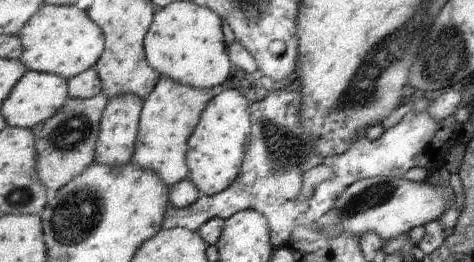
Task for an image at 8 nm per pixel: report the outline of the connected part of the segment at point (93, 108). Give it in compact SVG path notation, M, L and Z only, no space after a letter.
M96 67L70 78L68 90L70 97L64 107L47 122L32 128L36 136L40 180L45 184L45 188L55 192L61 190L65 184L71 183L77 176L81 176L81 172L85 172L93 162L96 162L100 124L109 100Z

